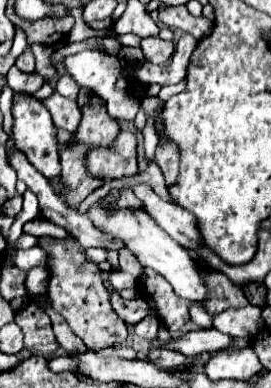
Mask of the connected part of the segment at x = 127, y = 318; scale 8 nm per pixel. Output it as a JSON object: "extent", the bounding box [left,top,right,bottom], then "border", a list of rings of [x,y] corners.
{"extent":[111,291,149,325],"border":[[[111,291],[111,305],[115,309],[115,313],[129,325],[135,325],[139,323],[141,319],[145,319],[149,315],[149,305],[145,302],[143,298],[139,300],[125,300],[119,297],[117,291]]]}

